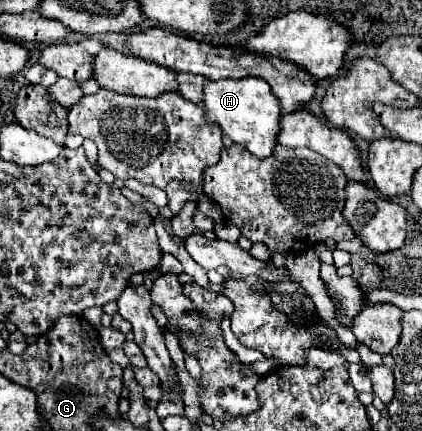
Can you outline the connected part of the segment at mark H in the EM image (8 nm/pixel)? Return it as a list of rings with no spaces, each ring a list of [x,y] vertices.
[[[260,77],[206,81],[204,85],[204,109],[206,119],[218,123],[234,143],[244,145],[258,159],[266,159],[274,153],[276,137],[280,133],[280,103],[268,83]]]

